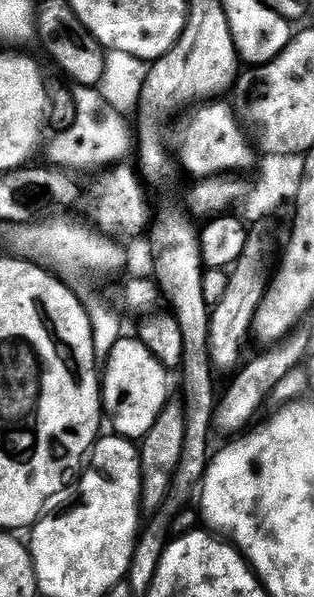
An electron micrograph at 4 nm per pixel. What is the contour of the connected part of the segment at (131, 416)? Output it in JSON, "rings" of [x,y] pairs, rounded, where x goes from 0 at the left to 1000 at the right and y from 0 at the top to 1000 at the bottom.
{"rings":[[[395,563],[373,576],[360,576],[360,590],[347,590],[322,620],[322,665],[338,698],[354,698],[354,714],[366,719],[357,722],[376,732],[449,737],[468,729],[475,717],[487,717],[487,704],[513,697],[513,683],[525,683],[538,670],[532,633],[538,633],[535,620],[510,610],[500,596],[487,596],[487,590],[475,590],[475,583],[462,583],[462,576],[446,573],[439,564]]]}

